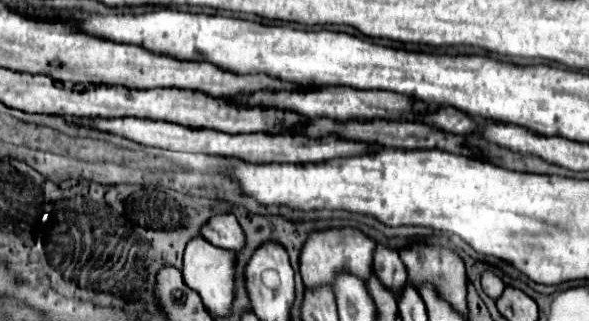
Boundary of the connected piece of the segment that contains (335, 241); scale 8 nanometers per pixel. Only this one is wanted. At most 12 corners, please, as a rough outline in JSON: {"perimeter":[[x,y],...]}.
{"perimeter":[[356,228],[314,230],[300,252],[306,286],[340,270],[368,280],[374,242]]}

